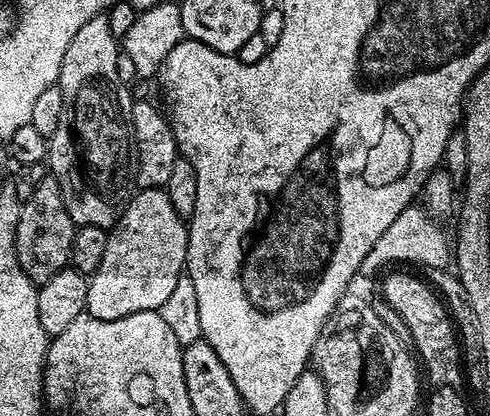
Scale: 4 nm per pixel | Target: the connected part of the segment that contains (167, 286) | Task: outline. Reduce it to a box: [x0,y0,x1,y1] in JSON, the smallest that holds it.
[86,188,187,321]

